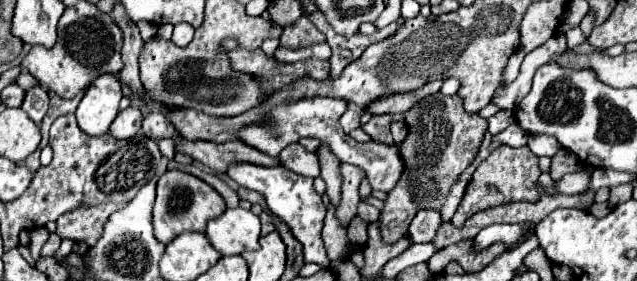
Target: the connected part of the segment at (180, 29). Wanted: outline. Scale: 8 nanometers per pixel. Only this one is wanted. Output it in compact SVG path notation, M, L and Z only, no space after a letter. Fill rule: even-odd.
M179 22L175 24L175 30L173 30L173 36L171 36L171 42L177 44L177 46L187 46L193 38L193 32L195 28L191 24L185 24L185 22Z

